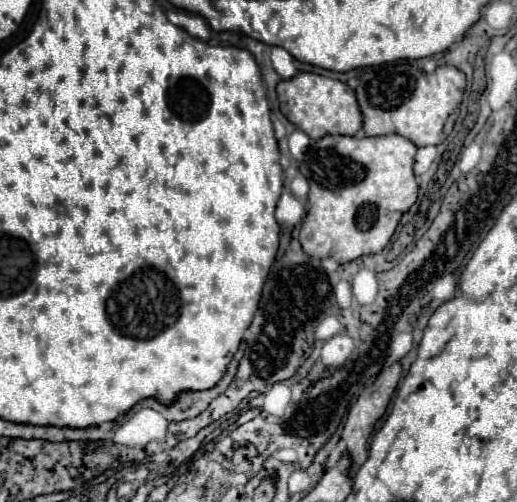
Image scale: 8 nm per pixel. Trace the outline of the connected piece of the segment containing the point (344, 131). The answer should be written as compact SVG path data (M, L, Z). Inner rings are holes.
M297 73L291 81L279 81L277 97L281 101L281 113L313 141L325 135L353 137L363 129L363 113L359 109L355 91L347 83L317 73Z

